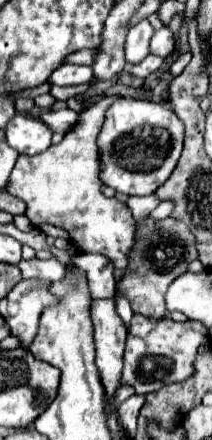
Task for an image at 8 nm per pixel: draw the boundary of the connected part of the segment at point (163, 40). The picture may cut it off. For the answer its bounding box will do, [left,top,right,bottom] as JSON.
[149,28,173,56]

